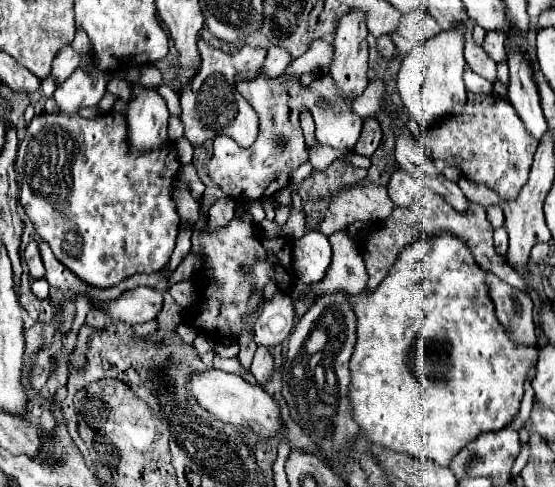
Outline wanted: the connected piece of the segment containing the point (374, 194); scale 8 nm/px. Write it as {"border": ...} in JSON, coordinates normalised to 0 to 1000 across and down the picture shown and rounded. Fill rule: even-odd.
{"border":[[[665,376],[661,384],[640,380],[604,398],[587,435],[587,444],[571,468],[587,485],[609,474],[640,454],[679,458],[690,454],[708,433],[708,413],[697,400],[697,384]]]}

